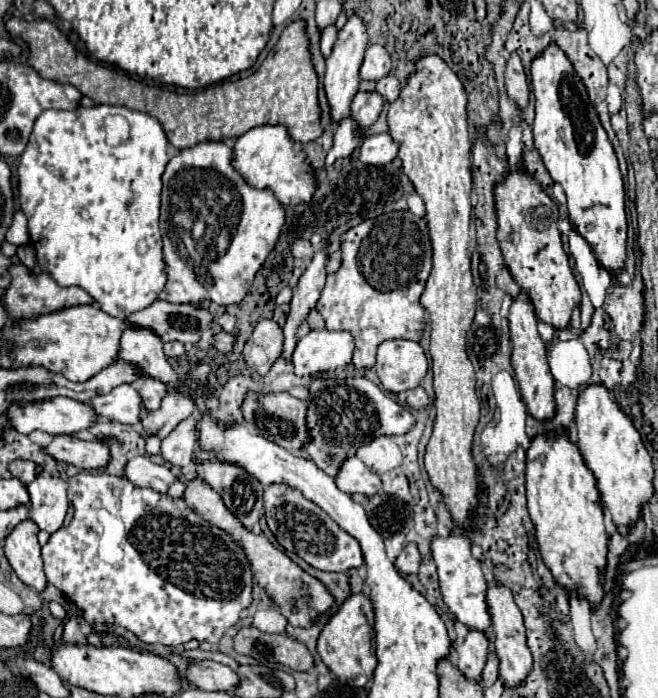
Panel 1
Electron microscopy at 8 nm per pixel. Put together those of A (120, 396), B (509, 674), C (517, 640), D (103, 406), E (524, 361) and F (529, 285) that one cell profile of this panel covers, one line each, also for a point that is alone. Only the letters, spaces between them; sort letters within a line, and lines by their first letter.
A D
B C
E
F

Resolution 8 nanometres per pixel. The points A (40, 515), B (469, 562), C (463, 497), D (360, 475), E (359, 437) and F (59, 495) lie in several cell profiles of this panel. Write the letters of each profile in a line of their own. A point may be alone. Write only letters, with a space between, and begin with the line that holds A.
A F
B
C
D
E

